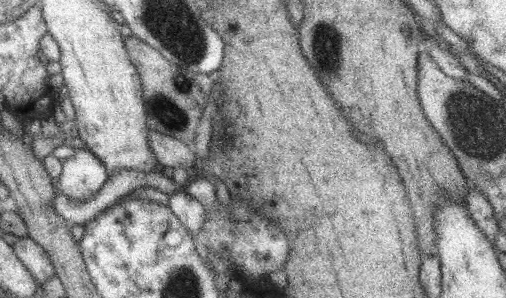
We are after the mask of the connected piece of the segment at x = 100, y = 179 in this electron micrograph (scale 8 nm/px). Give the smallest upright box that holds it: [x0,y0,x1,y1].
[58,147,109,201]

